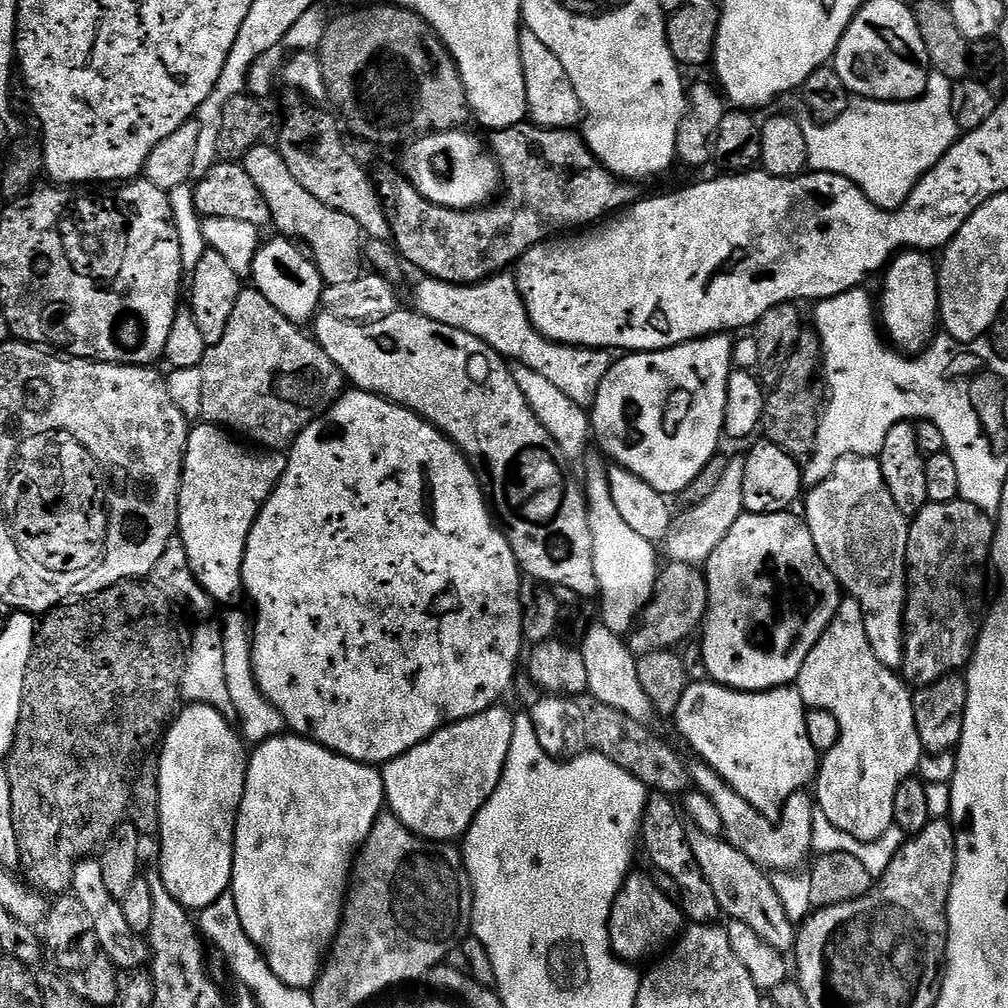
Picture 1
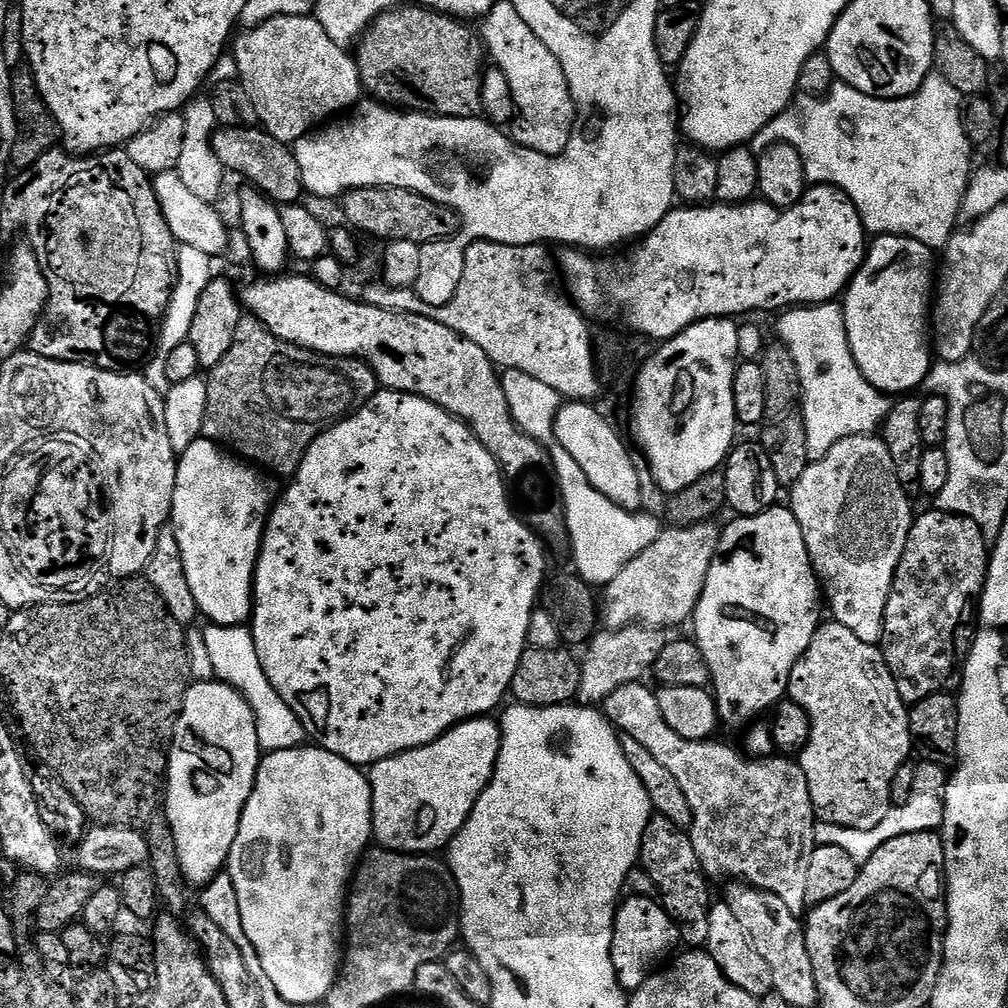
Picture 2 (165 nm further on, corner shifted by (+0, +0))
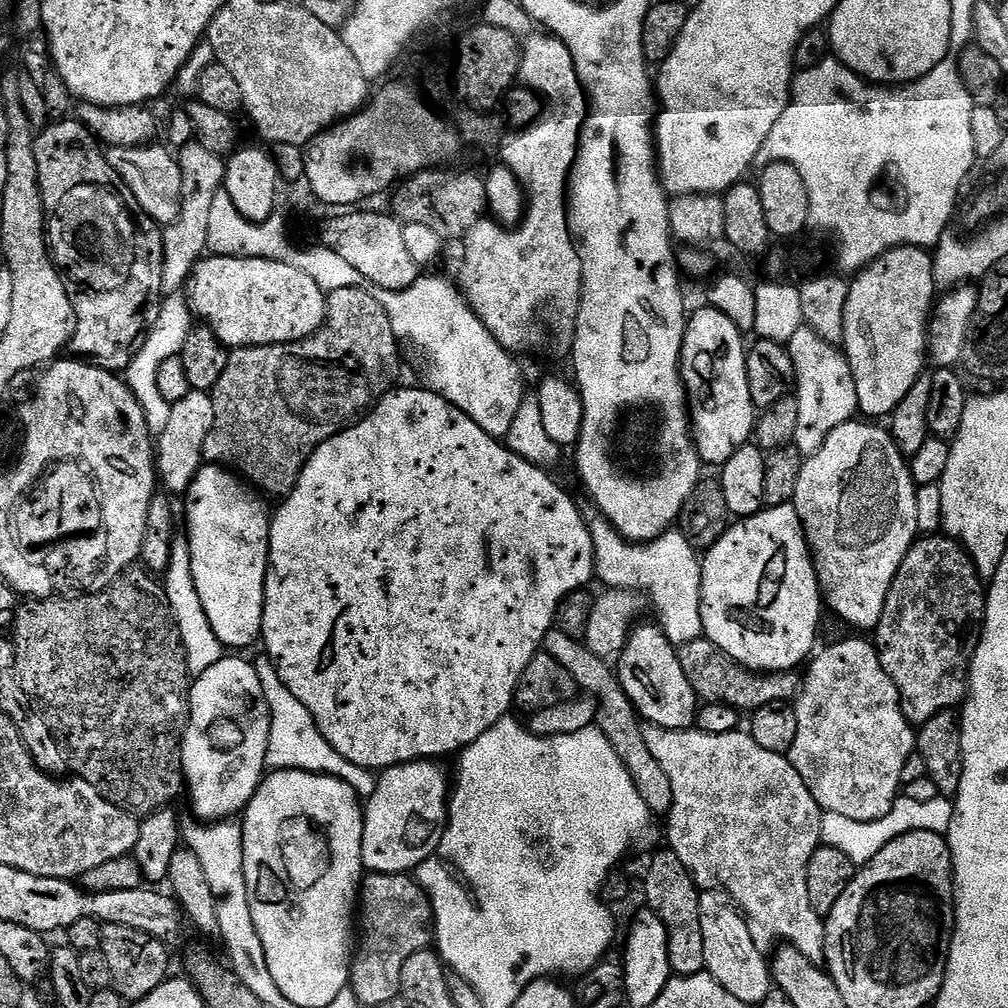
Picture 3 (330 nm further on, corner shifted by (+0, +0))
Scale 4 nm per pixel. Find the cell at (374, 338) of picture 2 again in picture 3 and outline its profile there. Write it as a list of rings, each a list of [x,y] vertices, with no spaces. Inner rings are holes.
[[[208,254],[201,259],[200,263],[192,270],[191,277],[186,285],[186,299],[195,315],[200,316],[207,327],[214,330],[214,334],[224,343],[224,347],[229,350],[237,348],[253,348],[253,346],[266,346],[267,344],[289,344],[295,340],[305,340],[308,336],[312,336],[318,329],[324,325],[324,319],[328,317],[328,296],[318,286],[318,282],[314,282],[314,278],[310,278],[310,274],[306,274],[302,270],[298,270],[298,266],[287,264],[286,262],[274,262],[266,258],[250,258],[249,256],[218,256]]]

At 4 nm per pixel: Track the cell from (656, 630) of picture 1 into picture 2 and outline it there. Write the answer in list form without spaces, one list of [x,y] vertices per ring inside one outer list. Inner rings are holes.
[[[632,624],[629,628],[618,628],[615,630],[600,630],[592,637],[590,643],[587,645],[588,657],[582,660],[582,667],[580,670],[580,688],[576,691],[576,700],[585,706],[600,706],[603,705],[606,698],[610,698],[610,694],[614,694],[614,690],[618,690],[618,686],[626,686],[627,684],[635,684],[645,679],[644,675],[651,673],[656,666],[656,659],[664,650],[666,643],[666,636],[659,628],[645,628],[642,624]]]

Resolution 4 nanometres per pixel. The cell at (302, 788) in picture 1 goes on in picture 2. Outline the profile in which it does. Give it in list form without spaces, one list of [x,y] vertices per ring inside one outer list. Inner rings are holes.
[[[301,746],[270,752],[261,759],[252,793],[242,810],[242,818],[238,822],[236,847],[230,850],[226,865],[226,874],[234,882],[234,894],[238,894],[242,930],[246,930],[246,938],[250,938],[258,954],[258,962],[262,962],[263,976],[270,978],[270,982],[274,982],[274,990],[278,990],[280,997],[293,1006],[316,1004],[319,1000],[321,1003],[328,999],[328,991],[334,986],[342,963],[342,925],[346,920],[346,901],[350,891],[350,881],[373,839],[372,787],[368,784],[367,775],[357,765],[338,758],[338,754],[330,754],[319,746],[308,747]]]

